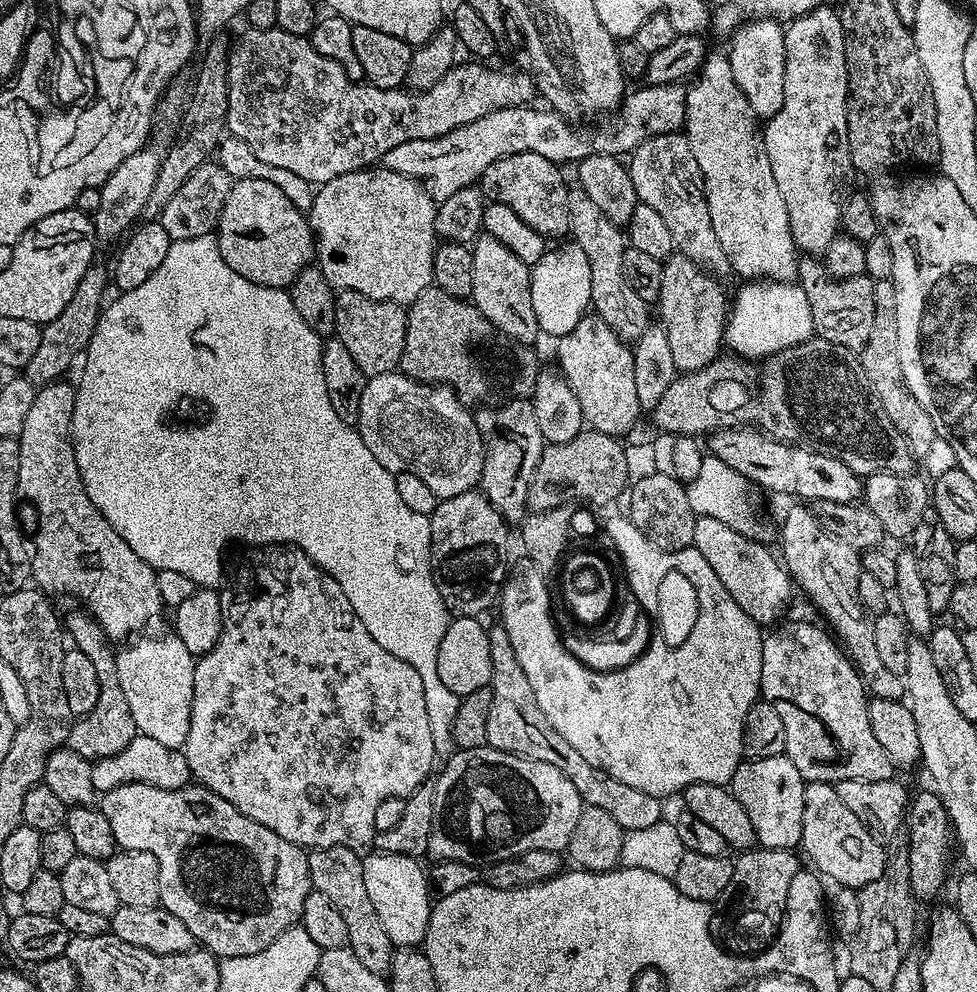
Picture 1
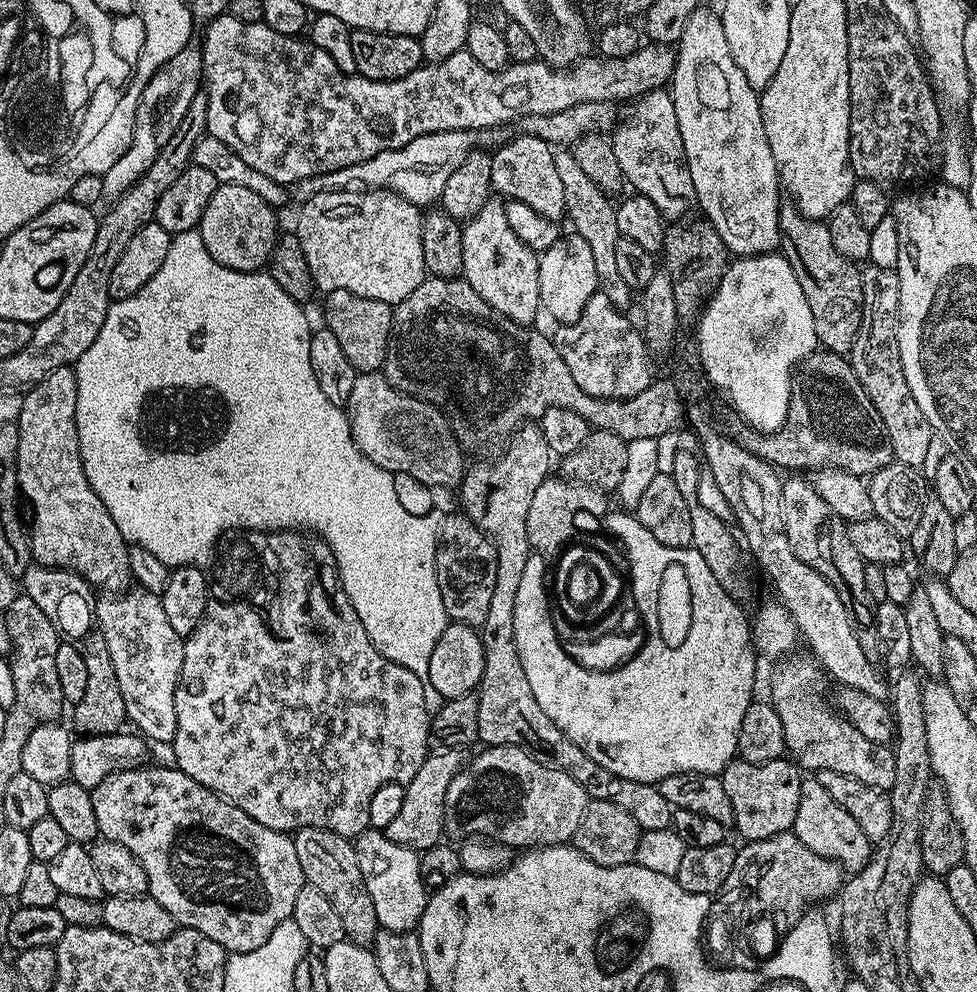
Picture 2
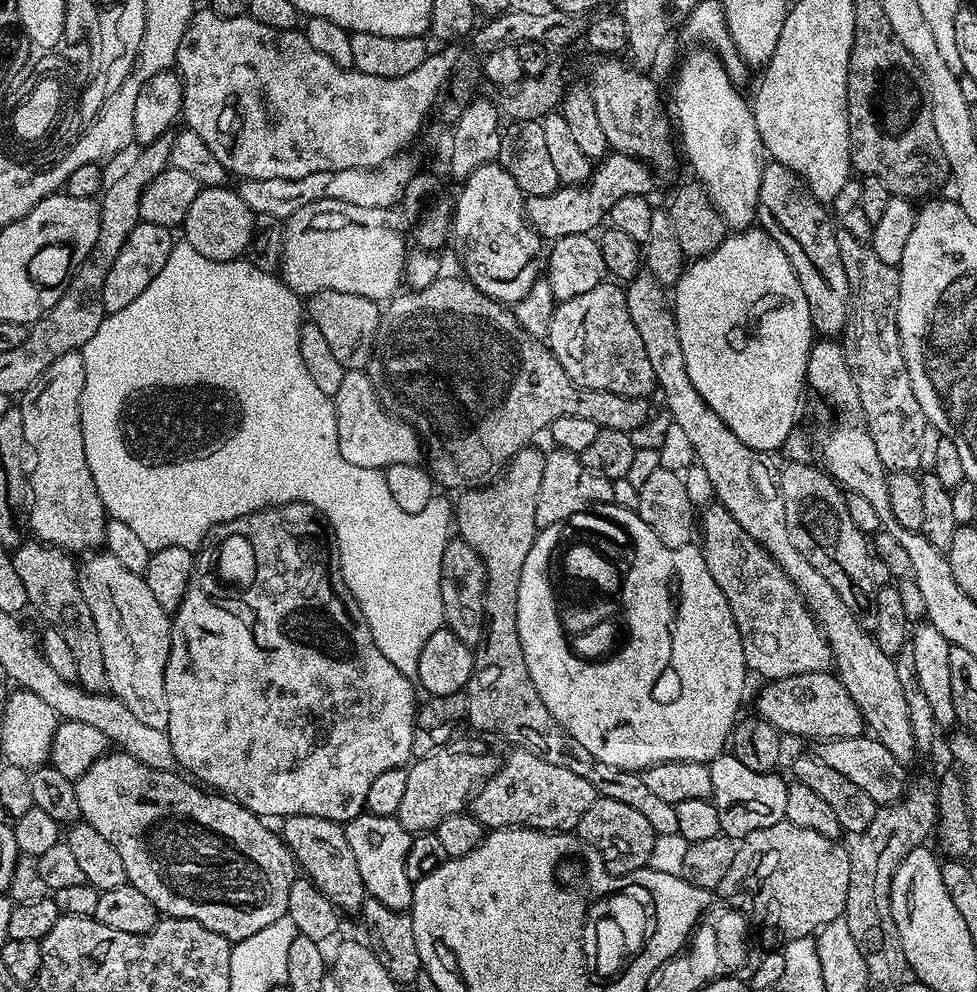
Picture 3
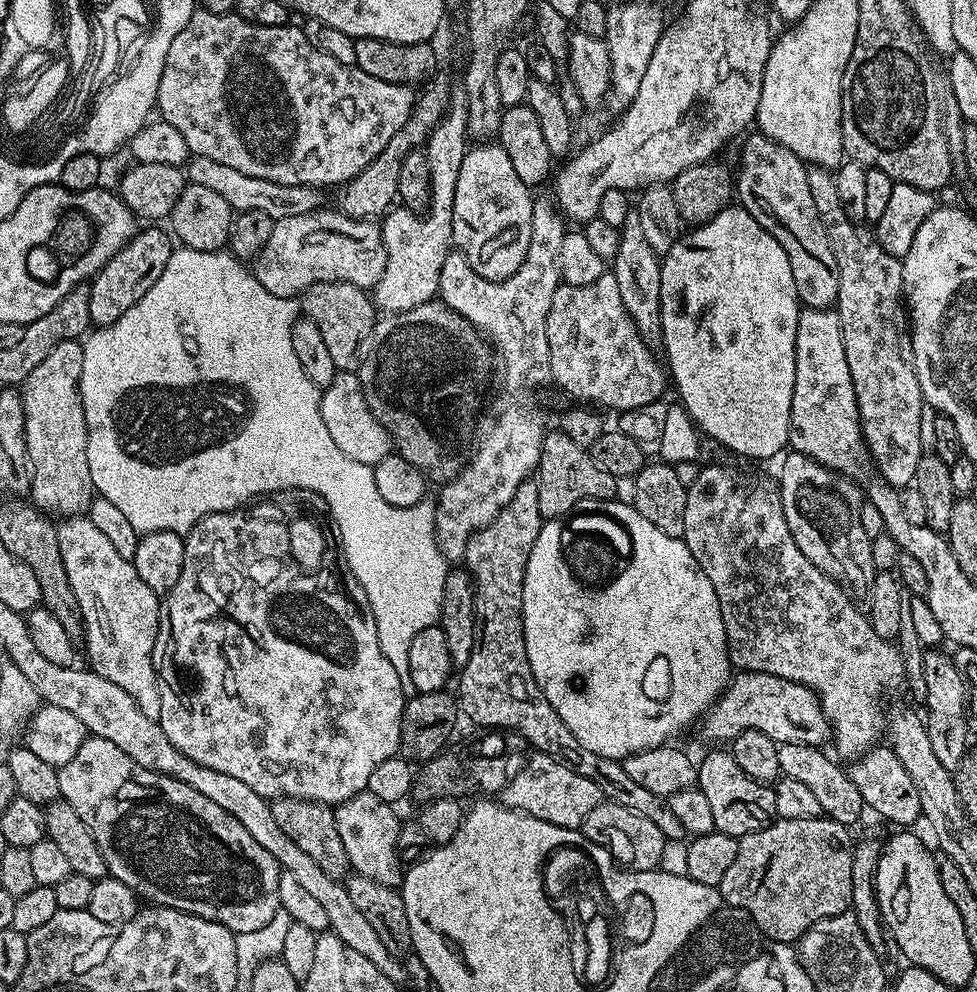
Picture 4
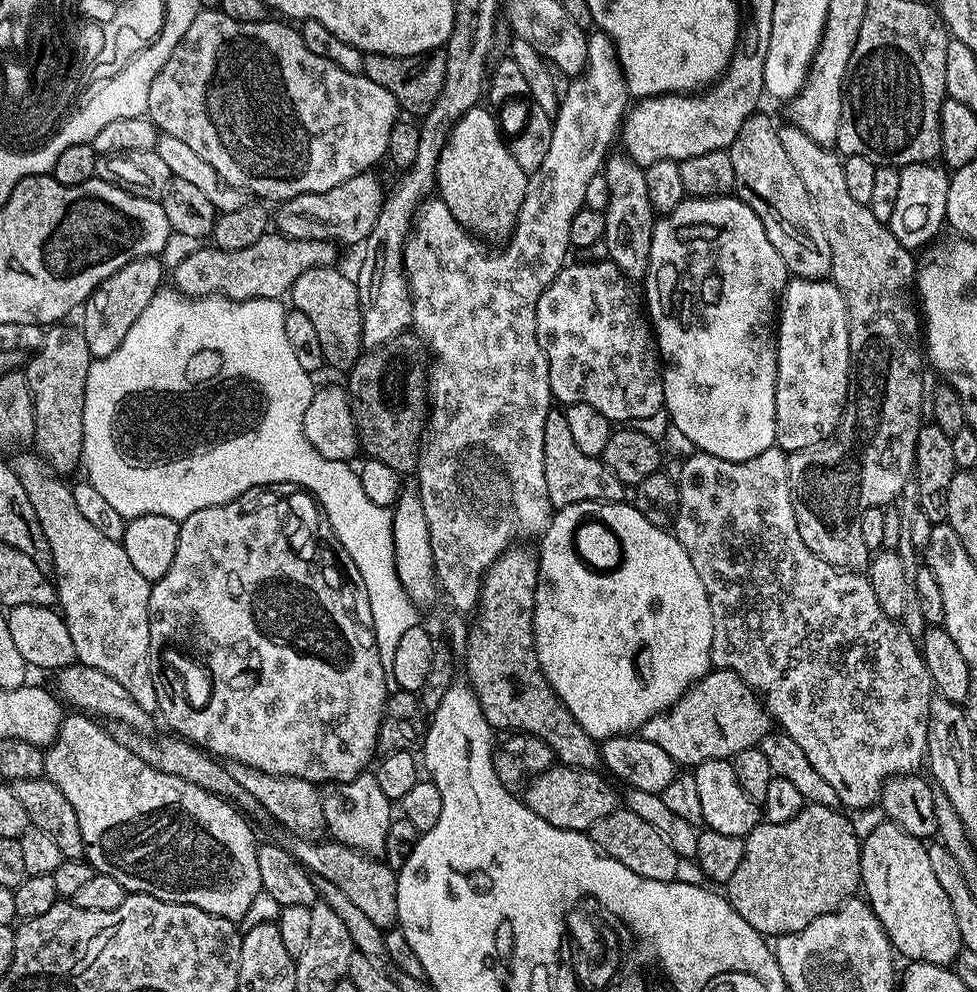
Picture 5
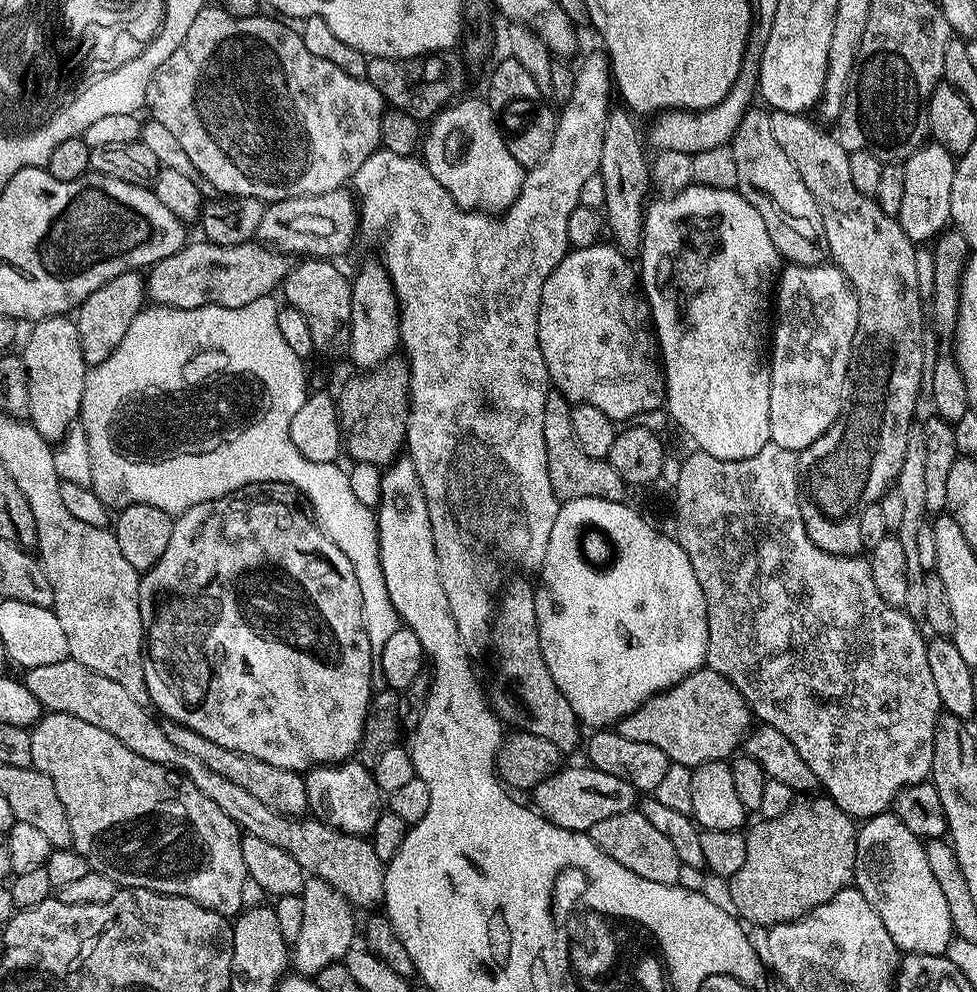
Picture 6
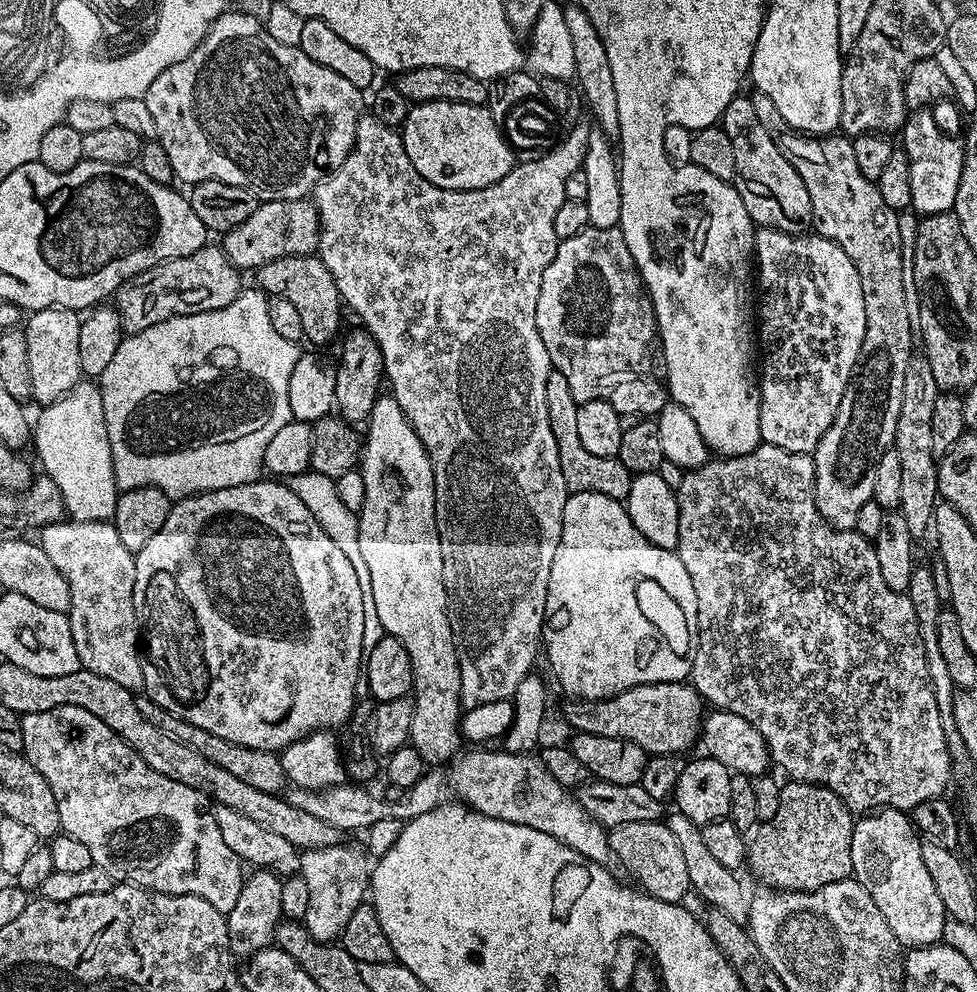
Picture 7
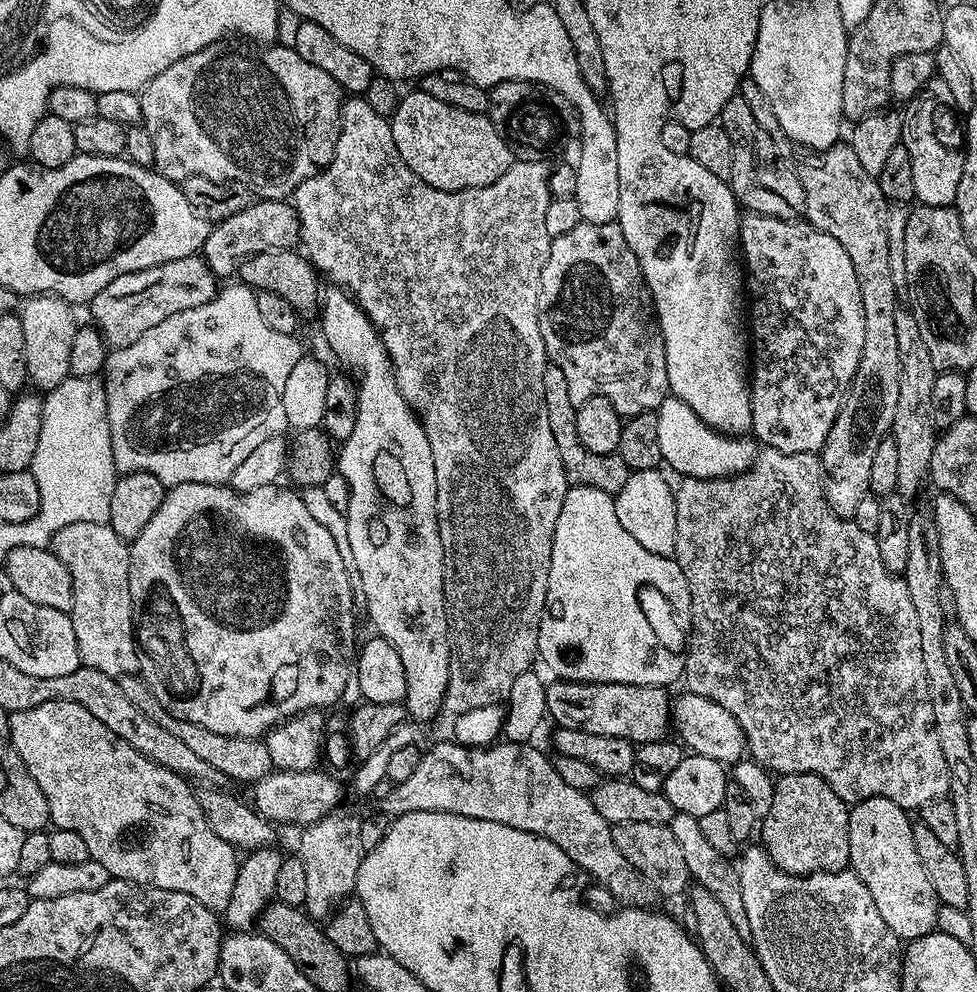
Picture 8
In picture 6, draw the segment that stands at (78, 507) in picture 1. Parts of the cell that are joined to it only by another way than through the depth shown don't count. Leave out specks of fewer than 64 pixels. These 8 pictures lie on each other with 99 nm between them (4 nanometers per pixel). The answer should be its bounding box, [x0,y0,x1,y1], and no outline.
[22,315,90,442]

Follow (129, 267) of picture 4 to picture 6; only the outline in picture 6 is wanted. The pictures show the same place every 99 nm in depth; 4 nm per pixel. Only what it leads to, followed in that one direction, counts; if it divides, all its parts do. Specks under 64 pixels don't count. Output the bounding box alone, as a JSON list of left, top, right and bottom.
[74,271,146,366]

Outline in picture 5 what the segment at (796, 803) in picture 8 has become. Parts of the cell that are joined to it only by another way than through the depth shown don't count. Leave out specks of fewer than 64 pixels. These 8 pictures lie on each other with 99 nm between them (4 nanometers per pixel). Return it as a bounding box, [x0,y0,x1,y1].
[726,803,861,938]

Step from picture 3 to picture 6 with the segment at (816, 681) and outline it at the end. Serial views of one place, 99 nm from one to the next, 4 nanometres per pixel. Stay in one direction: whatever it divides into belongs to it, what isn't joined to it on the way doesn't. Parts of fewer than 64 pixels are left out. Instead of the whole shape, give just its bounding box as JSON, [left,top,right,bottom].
[618,670,750,769]

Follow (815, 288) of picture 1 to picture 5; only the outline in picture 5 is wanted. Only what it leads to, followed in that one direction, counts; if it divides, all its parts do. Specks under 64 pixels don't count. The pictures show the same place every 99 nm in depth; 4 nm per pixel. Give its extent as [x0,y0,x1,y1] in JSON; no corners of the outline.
[727,115,831,280]

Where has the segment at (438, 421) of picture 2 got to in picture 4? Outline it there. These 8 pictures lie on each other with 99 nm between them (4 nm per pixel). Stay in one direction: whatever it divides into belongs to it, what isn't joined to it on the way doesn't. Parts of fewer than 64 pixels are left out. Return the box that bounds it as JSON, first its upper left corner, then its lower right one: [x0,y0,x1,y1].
[320,371,393,466]

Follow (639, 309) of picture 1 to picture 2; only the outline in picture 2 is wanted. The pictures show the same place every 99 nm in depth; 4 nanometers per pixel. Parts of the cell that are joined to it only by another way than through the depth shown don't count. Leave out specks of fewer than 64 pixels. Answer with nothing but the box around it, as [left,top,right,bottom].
[554,150,634,306]

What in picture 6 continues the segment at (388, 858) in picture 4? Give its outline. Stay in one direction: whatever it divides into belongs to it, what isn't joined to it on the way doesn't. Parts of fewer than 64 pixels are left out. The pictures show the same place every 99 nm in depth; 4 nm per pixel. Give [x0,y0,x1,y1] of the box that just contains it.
[303,758,382,836]

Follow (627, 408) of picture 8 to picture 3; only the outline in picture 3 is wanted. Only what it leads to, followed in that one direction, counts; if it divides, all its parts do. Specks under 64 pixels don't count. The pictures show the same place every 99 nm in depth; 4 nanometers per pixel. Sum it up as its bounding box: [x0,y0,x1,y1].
[546,282,657,398]

